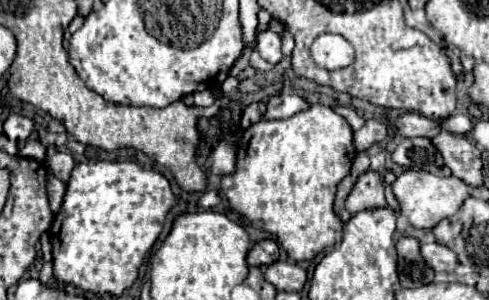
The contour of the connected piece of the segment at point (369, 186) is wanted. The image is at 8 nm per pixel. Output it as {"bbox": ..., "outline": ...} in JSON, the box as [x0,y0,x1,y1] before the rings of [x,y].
{"bbox":[345,169,387,213],"outline":[[[373,169],[365,171],[359,175],[355,187],[351,189],[345,207],[349,213],[359,213],[365,209],[375,209],[375,207],[387,207],[385,195],[383,195],[383,181],[381,175]]]}

